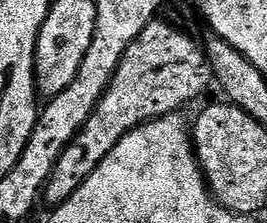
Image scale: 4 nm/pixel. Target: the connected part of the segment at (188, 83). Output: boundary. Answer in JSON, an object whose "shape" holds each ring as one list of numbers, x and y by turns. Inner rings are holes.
{"shape":[[150,21,125,51,105,95,85,127,70,141,61,159,57,159,53,175,47,180,45,201,51,207,64,205,129,131,156,121,158,117,176,114,182,105,197,100,210,85,213,85,212,68,204,46,199,46,185,30,167,21]]}

